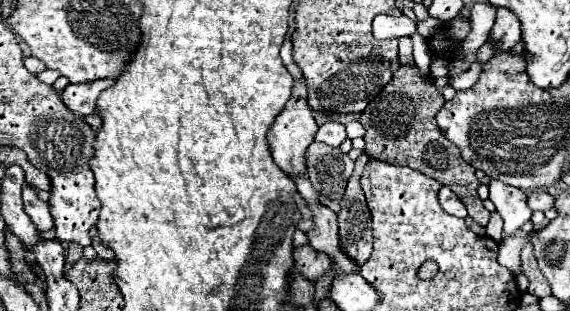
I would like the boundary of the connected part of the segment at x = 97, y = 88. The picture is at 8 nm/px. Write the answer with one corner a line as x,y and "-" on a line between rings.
108,78
90,82
90,84
68,84
62,92
62,100
74,114
88,116
98,110
98,106
96,106
98,96
112,84
114,84
114,80
108,80

